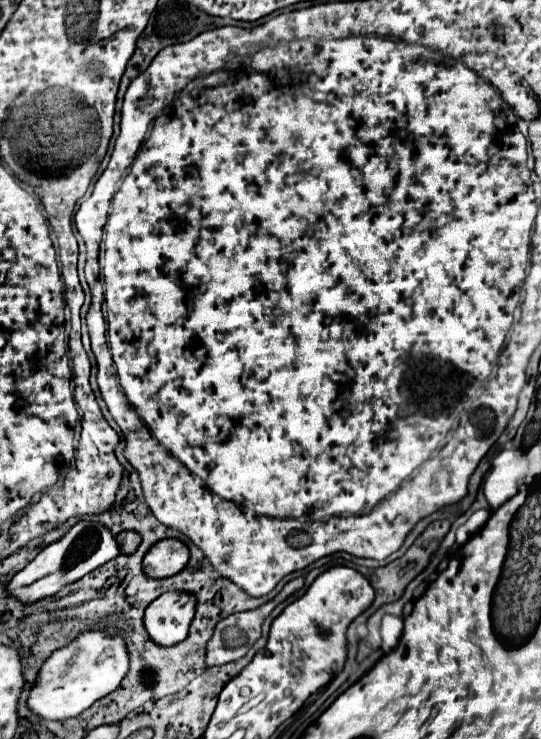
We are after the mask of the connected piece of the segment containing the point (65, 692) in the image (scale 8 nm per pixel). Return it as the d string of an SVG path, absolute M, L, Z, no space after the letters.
M116 629L84 631L70 645L54 651L38 671L36 683L28 695L28 709L46 721L64 721L78 717L92 703L118 689L128 671L128 651Z

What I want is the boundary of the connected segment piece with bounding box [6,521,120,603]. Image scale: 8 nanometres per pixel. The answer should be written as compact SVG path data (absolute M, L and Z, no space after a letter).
M78 521L60 541L54 541L48 547L44 547L38 553L38 557L34 557L22 571L18 571L12 577L12 581L8 583L6 593L8 593L8 597L18 599L22 603L36 603L40 599L56 595L58 591L62 591L68 585L80 581L84 575L102 567L104 563L108 563L110 559L114 559L118 555L120 555L118 543L104 525L90 523L90 521Z

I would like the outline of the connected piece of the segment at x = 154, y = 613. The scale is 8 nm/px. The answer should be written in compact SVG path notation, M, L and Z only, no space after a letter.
M168 591L144 611L144 629L160 647L172 647L186 639L194 617L196 599L184 591Z

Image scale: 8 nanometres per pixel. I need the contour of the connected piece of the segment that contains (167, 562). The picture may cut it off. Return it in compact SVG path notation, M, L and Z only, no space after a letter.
M164 539L150 547L144 555L142 571L150 579L164 579L176 575L188 563L188 547L178 539Z

